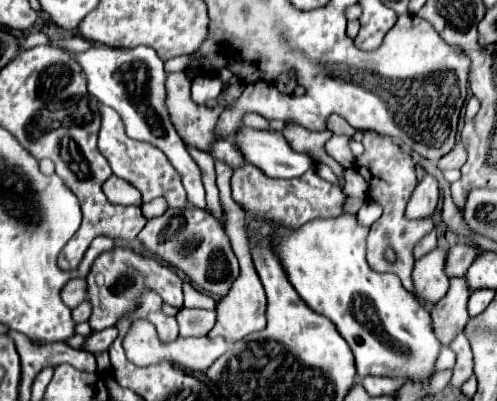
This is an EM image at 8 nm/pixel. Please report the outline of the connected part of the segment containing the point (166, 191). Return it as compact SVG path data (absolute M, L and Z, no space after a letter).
M101 105L99 151L109 161L111 169L117 177L129 181L131 185L135 185L141 191L145 203L155 199L155 197L165 197L171 207L185 207L187 205L187 197L185 197L185 189L181 185L181 177L173 169L173 165L167 161L167 157L157 147L153 147L149 143L139 143L139 141L127 137L125 129L121 125L119 113L107 105Z

